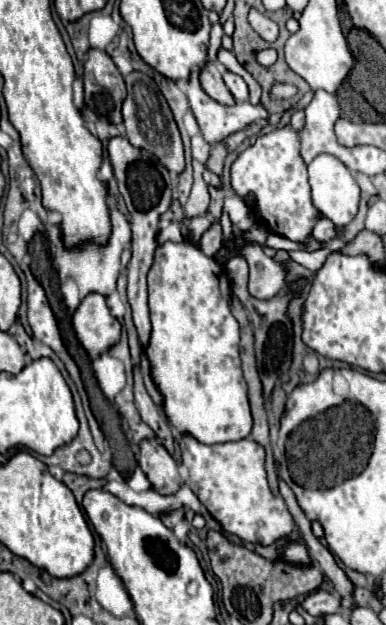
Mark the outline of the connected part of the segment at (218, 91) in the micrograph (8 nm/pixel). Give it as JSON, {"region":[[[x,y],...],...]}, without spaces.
{"region":[[[206,64],[206,66],[202,68],[200,84],[202,84],[204,92],[206,92],[212,100],[216,100],[216,102],[220,102],[220,104],[224,104],[224,106],[234,106],[234,104],[236,104],[236,100],[232,100],[232,94],[228,92],[228,88],[224,88],[222,74],[218,72],[218,68],[216,68],[214,64]]]}

